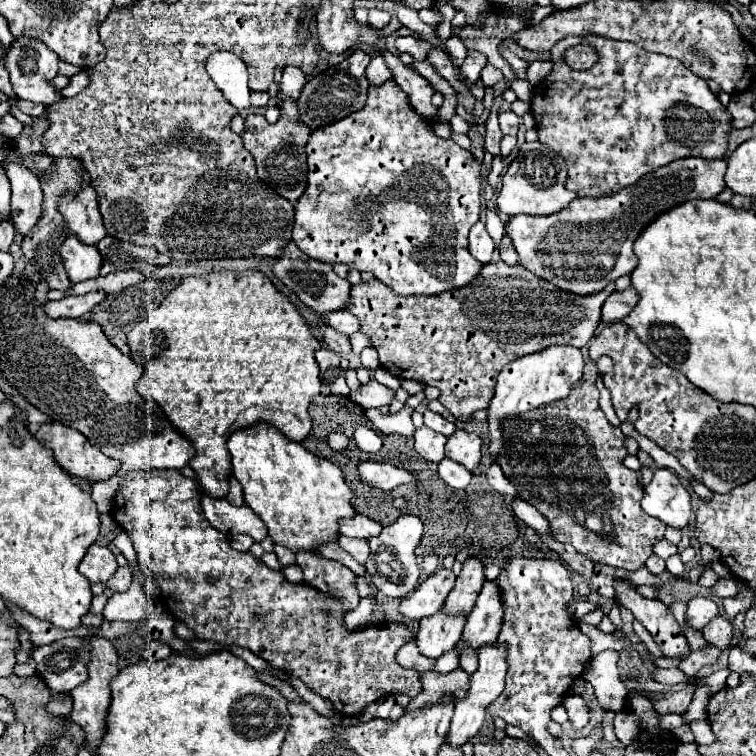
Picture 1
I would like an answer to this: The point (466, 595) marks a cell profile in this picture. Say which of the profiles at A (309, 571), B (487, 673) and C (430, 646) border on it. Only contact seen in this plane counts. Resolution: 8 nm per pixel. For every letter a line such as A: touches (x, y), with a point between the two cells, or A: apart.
A: apart
B: apart
C: touches (453, 614)

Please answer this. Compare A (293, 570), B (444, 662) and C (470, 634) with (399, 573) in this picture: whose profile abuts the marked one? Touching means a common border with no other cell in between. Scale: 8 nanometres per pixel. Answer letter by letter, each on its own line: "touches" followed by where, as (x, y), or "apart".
A: apart
B: apart
C: apart

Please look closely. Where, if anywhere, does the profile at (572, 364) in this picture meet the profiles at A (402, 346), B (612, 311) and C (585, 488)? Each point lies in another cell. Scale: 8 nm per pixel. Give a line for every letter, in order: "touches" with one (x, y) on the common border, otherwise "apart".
A: touches (526, 355)
B: apart
C: touches (528, 411)

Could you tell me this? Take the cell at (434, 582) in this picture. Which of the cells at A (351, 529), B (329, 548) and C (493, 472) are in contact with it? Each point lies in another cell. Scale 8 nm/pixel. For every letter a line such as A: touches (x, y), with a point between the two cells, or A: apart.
A: apart
B: apart
C: apart

